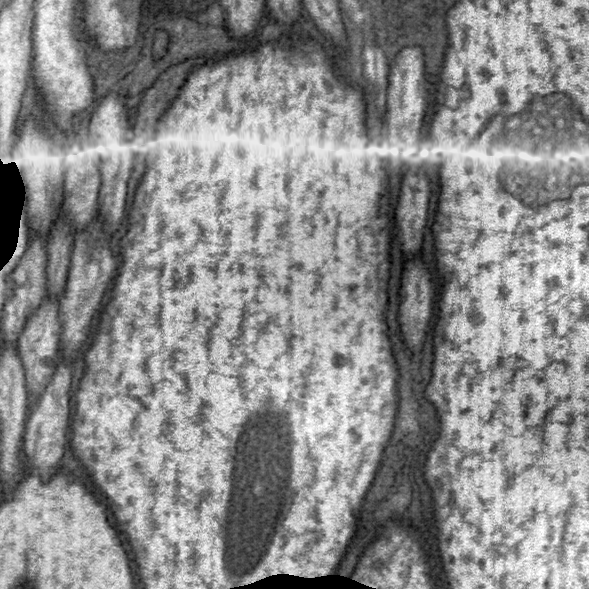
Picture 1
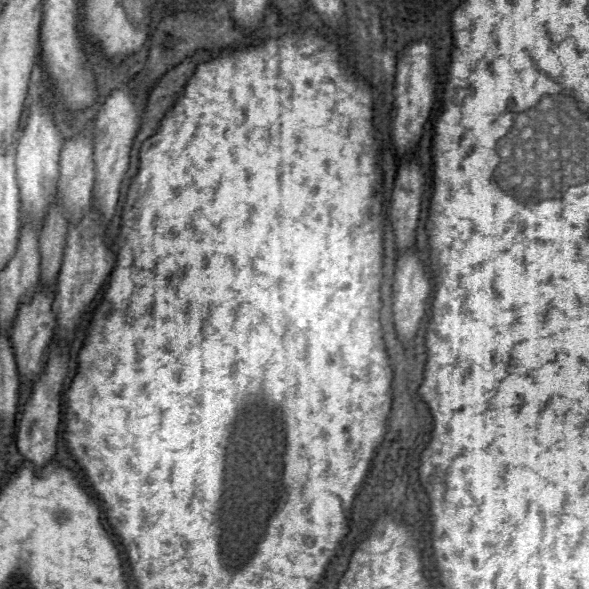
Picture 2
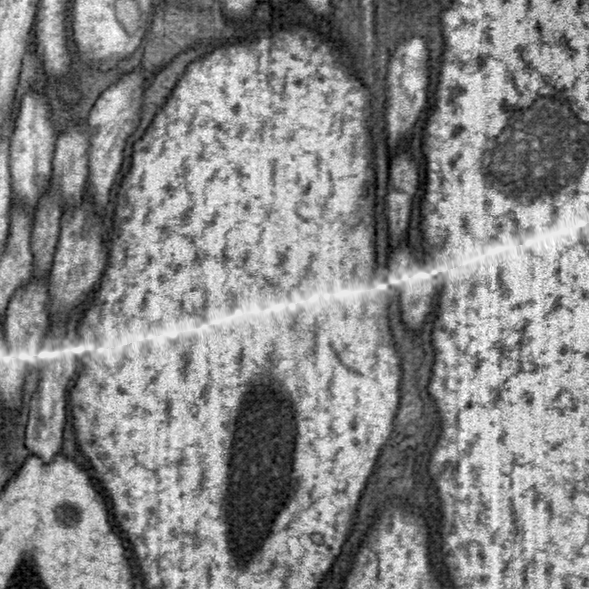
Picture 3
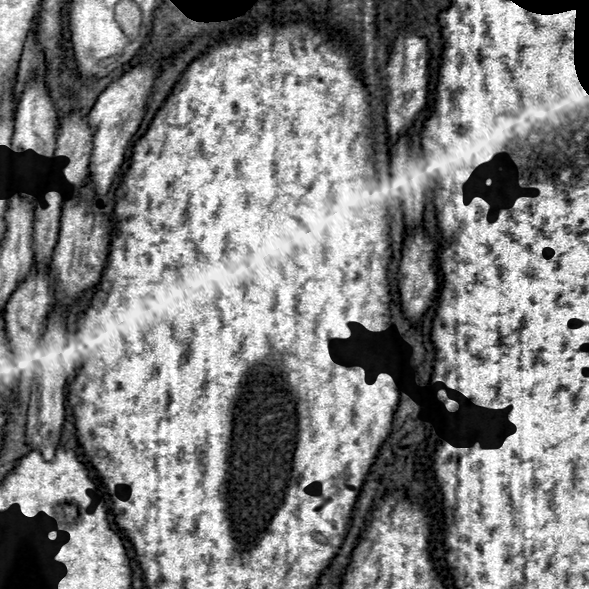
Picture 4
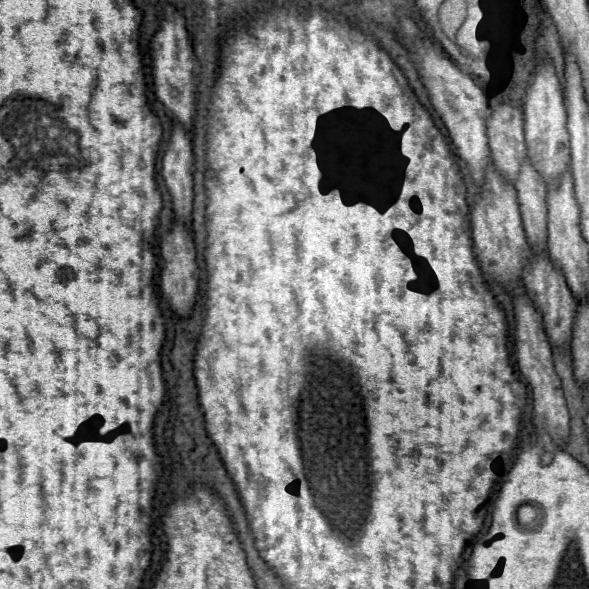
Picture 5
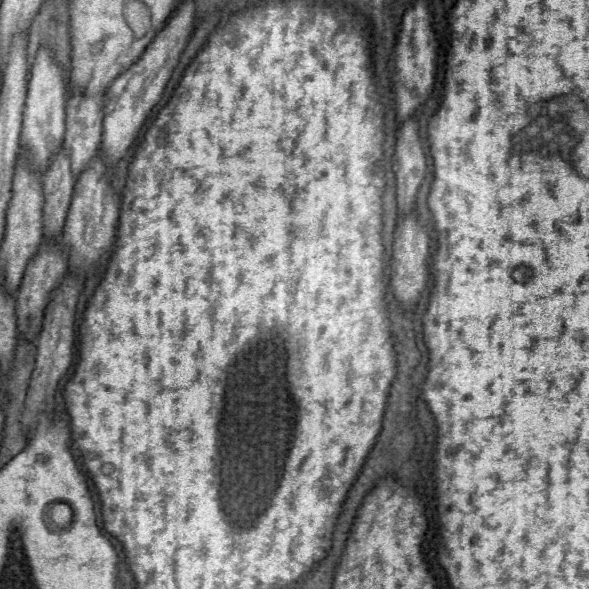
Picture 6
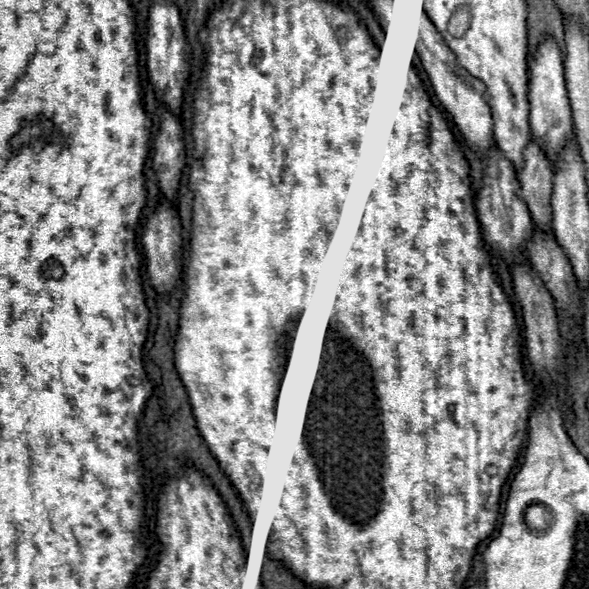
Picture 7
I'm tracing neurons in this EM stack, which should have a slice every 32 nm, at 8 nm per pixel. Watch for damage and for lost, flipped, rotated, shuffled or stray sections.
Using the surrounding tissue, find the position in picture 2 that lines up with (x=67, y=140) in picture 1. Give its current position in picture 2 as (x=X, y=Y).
(x=74, y=136)

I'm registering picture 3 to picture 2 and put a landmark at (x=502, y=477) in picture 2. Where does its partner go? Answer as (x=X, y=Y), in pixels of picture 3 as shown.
(x=510, y=475)

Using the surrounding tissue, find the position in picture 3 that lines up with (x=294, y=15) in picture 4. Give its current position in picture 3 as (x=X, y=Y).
(x=294, y=14)

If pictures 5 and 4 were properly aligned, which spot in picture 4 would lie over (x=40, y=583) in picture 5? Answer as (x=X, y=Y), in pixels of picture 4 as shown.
(x=556, y=580)

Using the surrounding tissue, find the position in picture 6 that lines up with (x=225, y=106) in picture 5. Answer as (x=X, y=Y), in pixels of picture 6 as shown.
(x=363, y=106)

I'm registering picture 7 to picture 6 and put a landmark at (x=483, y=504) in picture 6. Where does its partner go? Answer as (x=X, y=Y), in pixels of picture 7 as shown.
(x=96, y=502)

